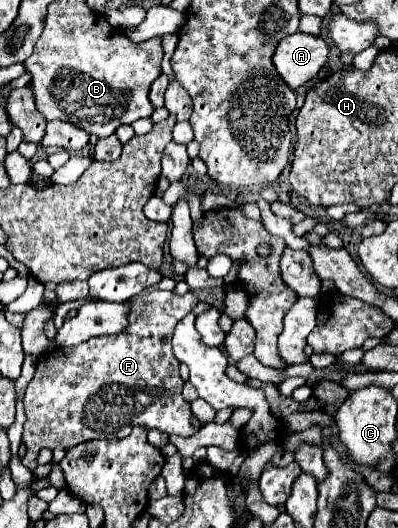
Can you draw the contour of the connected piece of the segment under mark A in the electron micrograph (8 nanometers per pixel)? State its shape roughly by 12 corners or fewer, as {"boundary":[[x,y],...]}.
{"boundary":[[296,32],[278,42],[272,64],[300,88],[328,56],[320,36]]}

